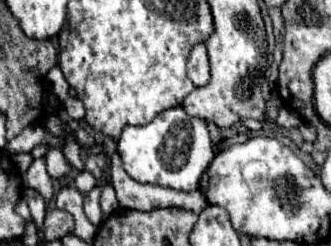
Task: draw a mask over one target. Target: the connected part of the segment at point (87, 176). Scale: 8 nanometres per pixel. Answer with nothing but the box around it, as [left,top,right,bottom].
[71,170,97,194]

